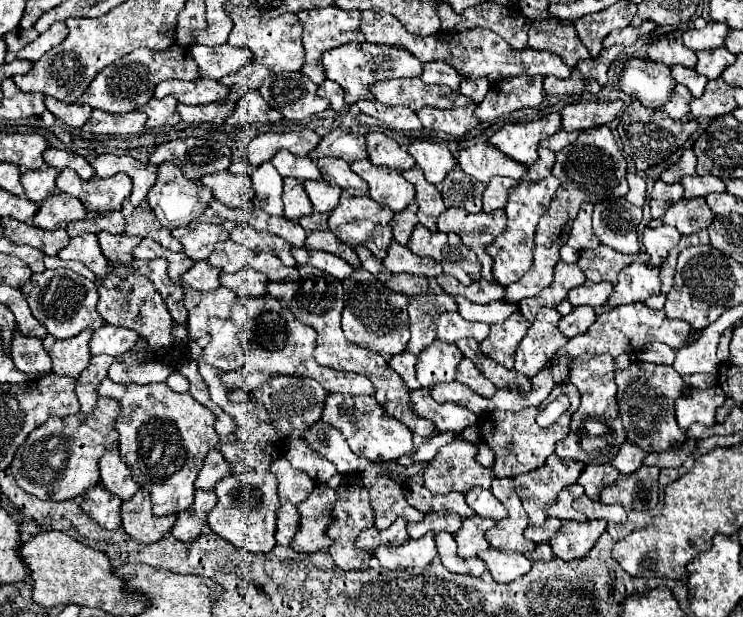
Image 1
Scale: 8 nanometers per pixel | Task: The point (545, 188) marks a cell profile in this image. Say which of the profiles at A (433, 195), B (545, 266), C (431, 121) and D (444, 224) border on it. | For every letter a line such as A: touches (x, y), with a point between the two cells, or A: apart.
A: apart
B: touches (535, 232)
C: apart
D: touches (492, 242)

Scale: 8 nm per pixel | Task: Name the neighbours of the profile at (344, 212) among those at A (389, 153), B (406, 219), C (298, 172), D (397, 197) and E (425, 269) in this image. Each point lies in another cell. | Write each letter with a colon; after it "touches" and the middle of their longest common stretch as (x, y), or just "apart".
A: apart
B: touches (390, 226)
C: apart
D: touches (380, 203)
E: touches (388, 249)

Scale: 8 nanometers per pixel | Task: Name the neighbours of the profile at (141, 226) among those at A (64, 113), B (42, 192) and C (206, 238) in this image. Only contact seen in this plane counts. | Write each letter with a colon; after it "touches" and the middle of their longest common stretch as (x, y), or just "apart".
A: apart
B: apart
C: touches (177, 240)

